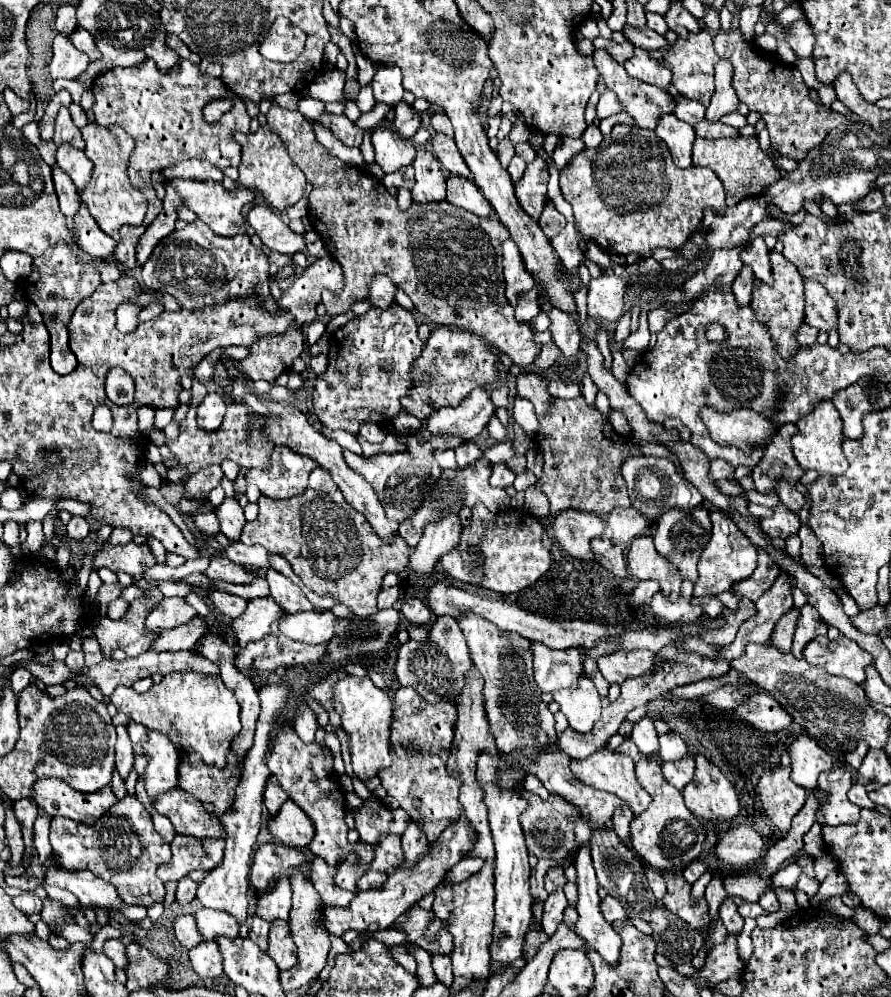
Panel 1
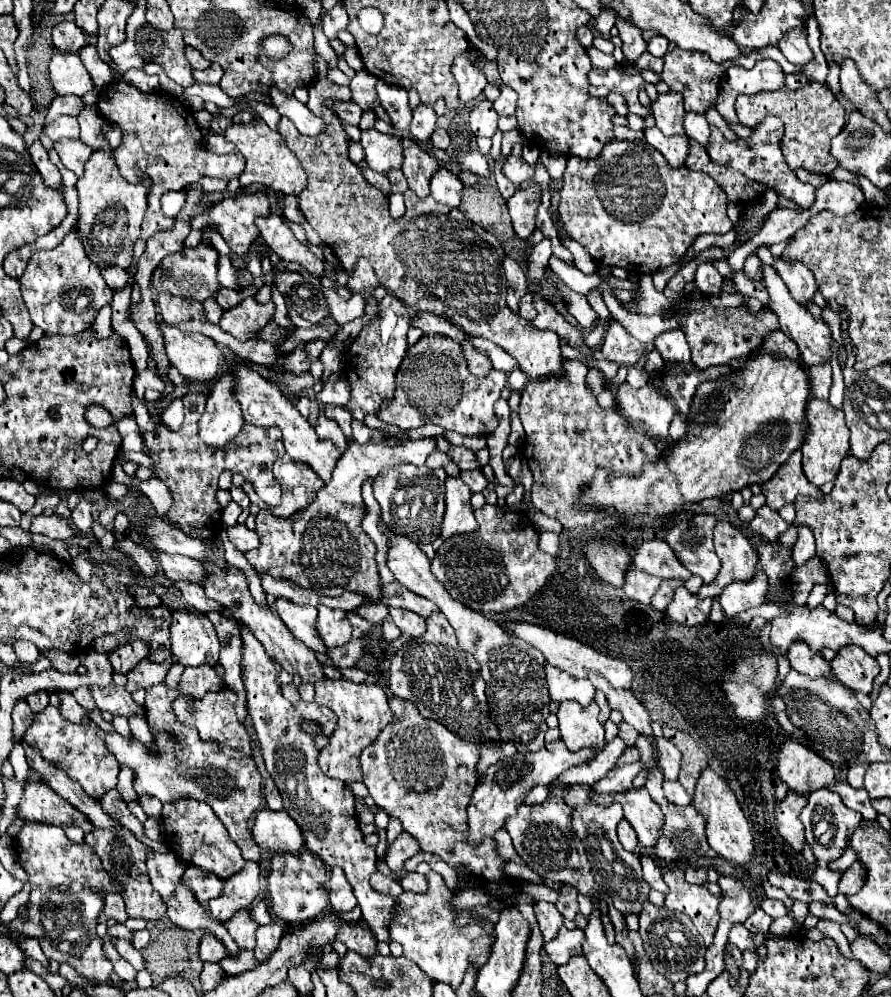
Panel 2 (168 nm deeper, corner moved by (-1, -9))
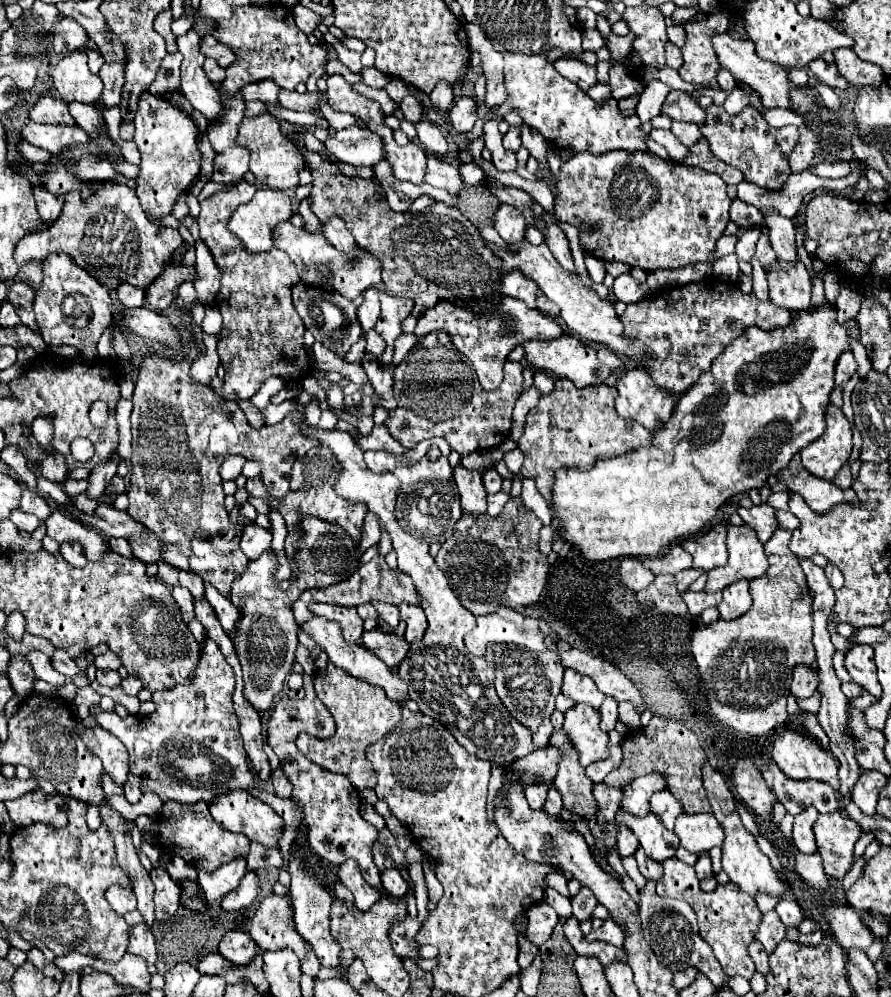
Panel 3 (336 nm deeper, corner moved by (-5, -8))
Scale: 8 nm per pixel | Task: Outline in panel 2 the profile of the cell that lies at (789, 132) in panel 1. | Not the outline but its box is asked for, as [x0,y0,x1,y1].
[736,82,846,174]

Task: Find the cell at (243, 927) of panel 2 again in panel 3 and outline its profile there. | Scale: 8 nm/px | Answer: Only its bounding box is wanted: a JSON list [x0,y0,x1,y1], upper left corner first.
[250,895,306,957]

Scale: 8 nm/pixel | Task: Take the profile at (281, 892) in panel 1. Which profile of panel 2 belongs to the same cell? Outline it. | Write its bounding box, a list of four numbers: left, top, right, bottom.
[254,922,284,962]

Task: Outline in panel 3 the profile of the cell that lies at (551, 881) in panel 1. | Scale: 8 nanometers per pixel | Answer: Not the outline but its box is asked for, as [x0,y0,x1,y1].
[572,887,598,923]

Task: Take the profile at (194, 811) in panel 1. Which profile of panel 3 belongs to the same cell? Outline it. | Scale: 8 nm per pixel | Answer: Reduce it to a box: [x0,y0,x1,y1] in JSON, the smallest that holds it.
[156,801,250,869]

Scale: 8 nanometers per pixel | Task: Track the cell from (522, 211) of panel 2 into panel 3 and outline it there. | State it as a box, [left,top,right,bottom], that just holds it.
[494,205,528,243]

